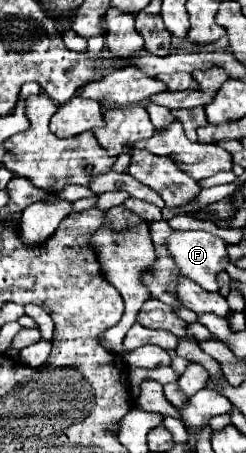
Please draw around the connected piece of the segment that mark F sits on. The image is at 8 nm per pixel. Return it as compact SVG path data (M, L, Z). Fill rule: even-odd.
M171 231L167 237L167 251L181 273L207 291L219 291L215 275L225 269L227 247L225 241L207 231Z

